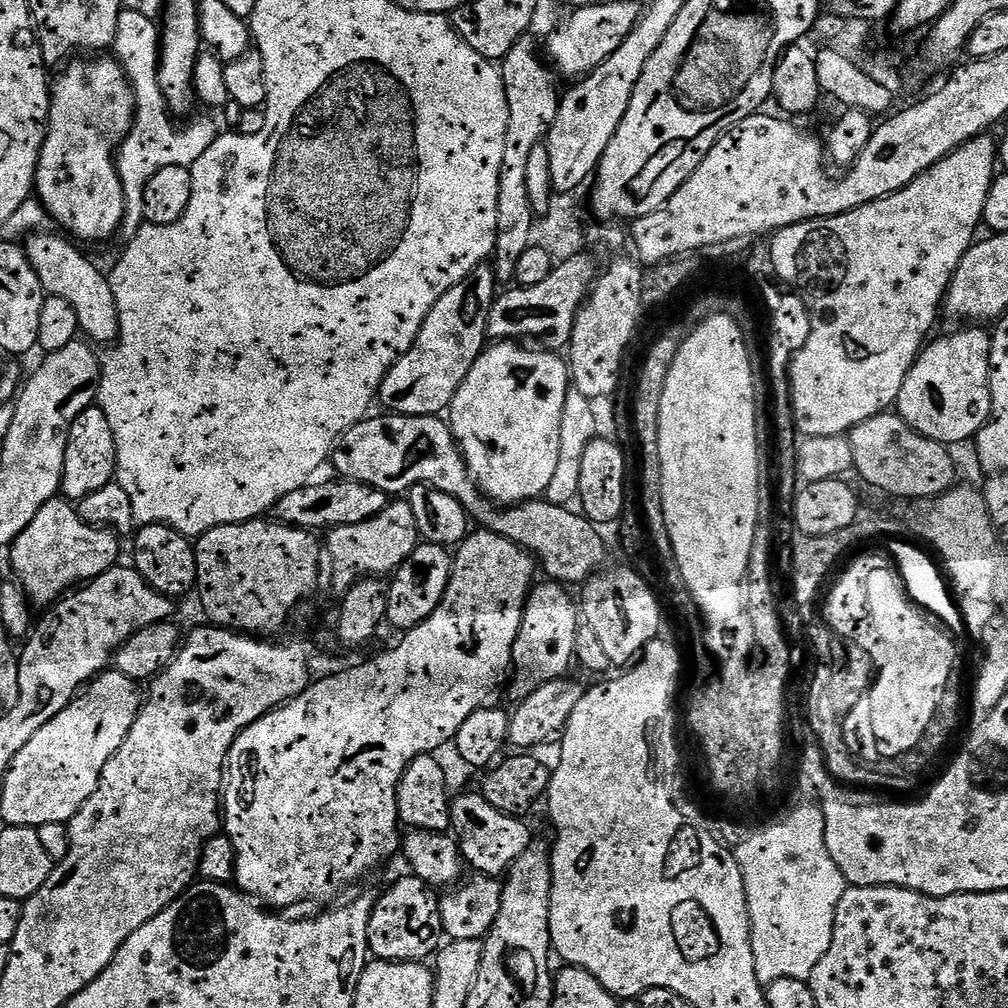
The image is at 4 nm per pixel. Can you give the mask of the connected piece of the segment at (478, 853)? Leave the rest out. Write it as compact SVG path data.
M468 792L449 803L451 835L455 836L464 863L473 873L482 876L503 877L522 854L526 854L532 845L534 833L524 825L519 816L507 816L500 810L494 810L490 802L479 792Z

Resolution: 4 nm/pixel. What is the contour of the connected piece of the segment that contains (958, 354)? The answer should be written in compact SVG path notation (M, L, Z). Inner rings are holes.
M984 326L961 328L964 328L961 332L925 343L910 374L906 374L906 382L894 405L895 411L913 430L949 446L971 441L992 417L992 337Z

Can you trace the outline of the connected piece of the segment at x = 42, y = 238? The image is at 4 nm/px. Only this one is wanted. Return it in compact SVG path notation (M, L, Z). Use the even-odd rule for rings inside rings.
M31 233L24 242L28 261L34 266L45 293L58 298L66 298L66 302L74 306L74 310L80 316L81 333L93 345L115 344L120 338L120 319L118 318L116 291L110 286L108 276L100 273L99 266L70 244L66 240L67 237L61 236L60 238L46 233Z

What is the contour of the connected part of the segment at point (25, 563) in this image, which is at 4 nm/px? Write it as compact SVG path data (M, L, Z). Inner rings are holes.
M63 498L51 500L46 502L46 506L42 506L42 510L38 510L38 514L34 514L34 522L30 522L30 526L26 526L26 530L22 530L22 534L18 534L18 538L10 545L12 568L17 576L15 579L25 597L35 607L37 604L40 610L47 609L69 590L83 586L90 580L97 580L104 572L117 567L119 560L116 559L120 556L119 542L121 543L117 533L110 532L107 528L91 528L85 520L80 519L79 511L69 501Z

